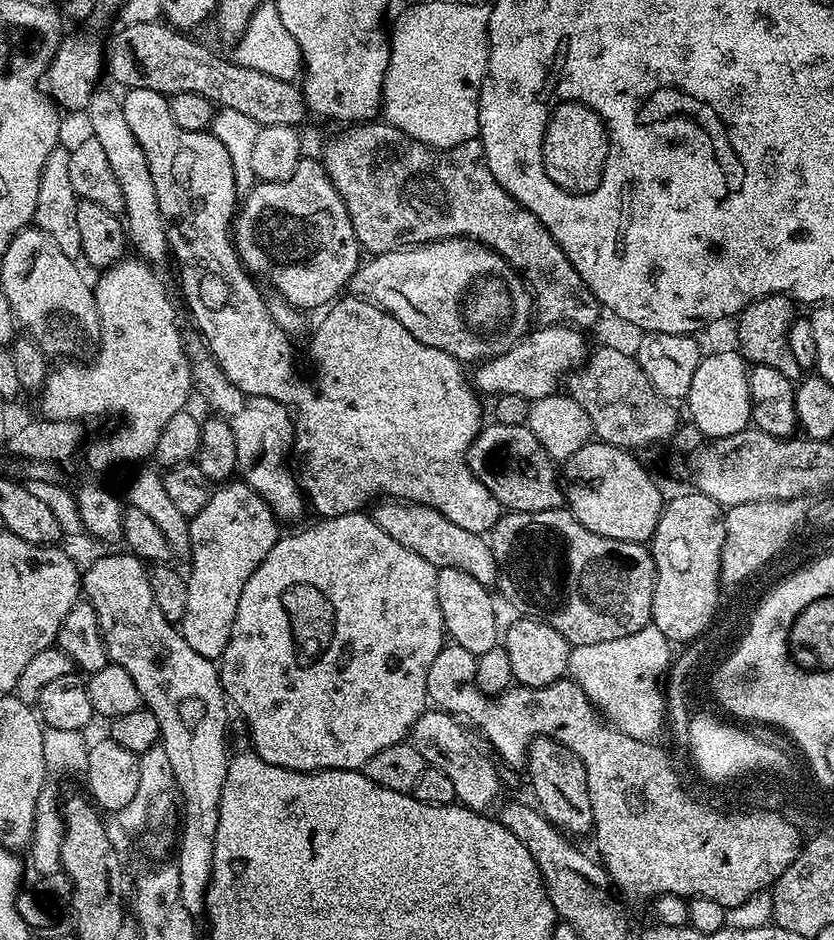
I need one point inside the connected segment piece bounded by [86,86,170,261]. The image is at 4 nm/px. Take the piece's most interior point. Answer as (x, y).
(145, 226)

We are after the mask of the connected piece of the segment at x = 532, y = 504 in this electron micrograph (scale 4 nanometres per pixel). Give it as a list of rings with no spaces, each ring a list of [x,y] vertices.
[[[485,423],[468,448],[468,469],[498,498],[501,509],[514,512],[537,512],[561,507],[566,492],[557,465],[542,450],[527,423]]]

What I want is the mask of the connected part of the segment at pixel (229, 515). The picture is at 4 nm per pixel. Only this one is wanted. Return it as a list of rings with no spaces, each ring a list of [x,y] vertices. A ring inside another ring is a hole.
[[[240,478],[219,485],[202,510],[189,519],[188,526],[188,552],[192,556],[192,569],[186,572],[188,611],[194,616],[196,612],[200,620],[224,621],[221,624],[184,622],[178,630],[182,638],[186,638],[190,650],[198,650],[207,660],[219,661],[230,642],[234,614],[238,614],[238,598],[242,598],[250,574],[258,570],[266,554],[270,554],[280,539],[282,529],[275,514],[268,509],[268,503]]]

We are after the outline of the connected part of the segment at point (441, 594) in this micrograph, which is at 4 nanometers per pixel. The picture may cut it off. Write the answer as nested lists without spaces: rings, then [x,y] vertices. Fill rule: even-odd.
[[[442,568],[437,571],[438,606],[442,610],[444,631],[451,643],[470,650],[474,657],[486,654],[486,650],[497,647],[502,636],[501,625],[496,625],[496,604],[492,601],[489,589],[478,578],[470,578],[462,570]]]

